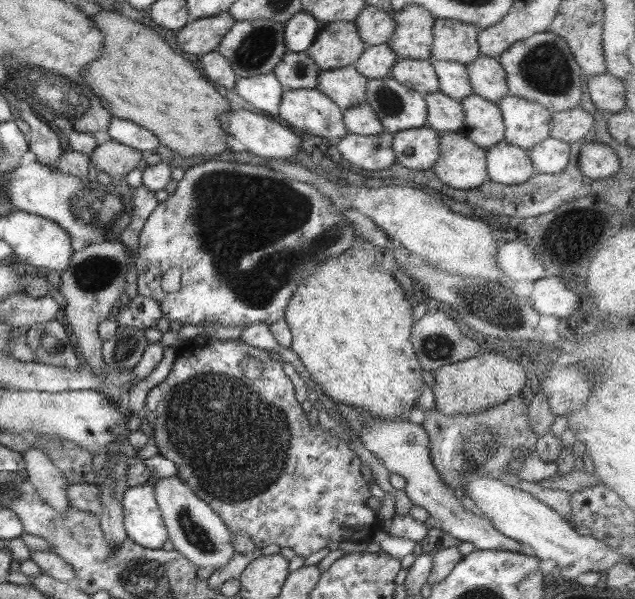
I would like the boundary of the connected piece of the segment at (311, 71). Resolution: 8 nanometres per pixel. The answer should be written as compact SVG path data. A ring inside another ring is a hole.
M286 51L271 72L285 90L314 89L320 70L305 51Z

